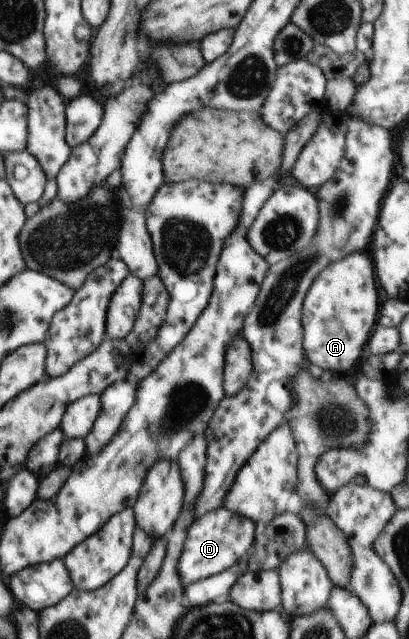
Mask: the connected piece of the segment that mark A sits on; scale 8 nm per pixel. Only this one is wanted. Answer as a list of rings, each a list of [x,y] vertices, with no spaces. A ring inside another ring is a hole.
[[[350,254],[325,267],[303,301],[301,322],[306,361],[336,373],[350,371],[371,339],[383,299],[370,255]]]

